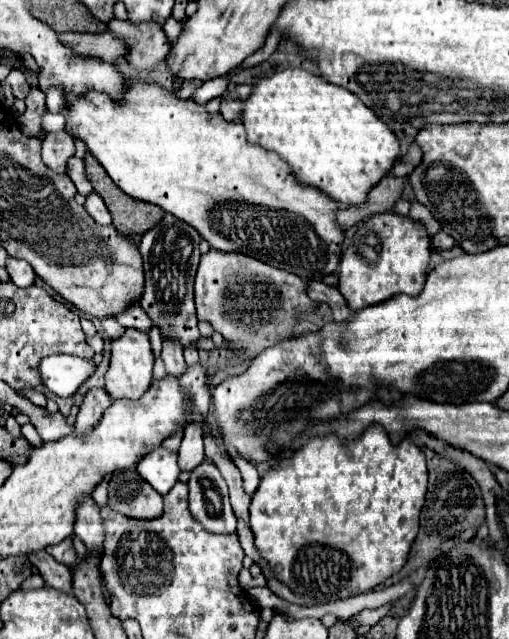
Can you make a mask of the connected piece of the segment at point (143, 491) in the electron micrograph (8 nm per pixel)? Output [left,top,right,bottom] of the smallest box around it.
[109,472,163,520]

